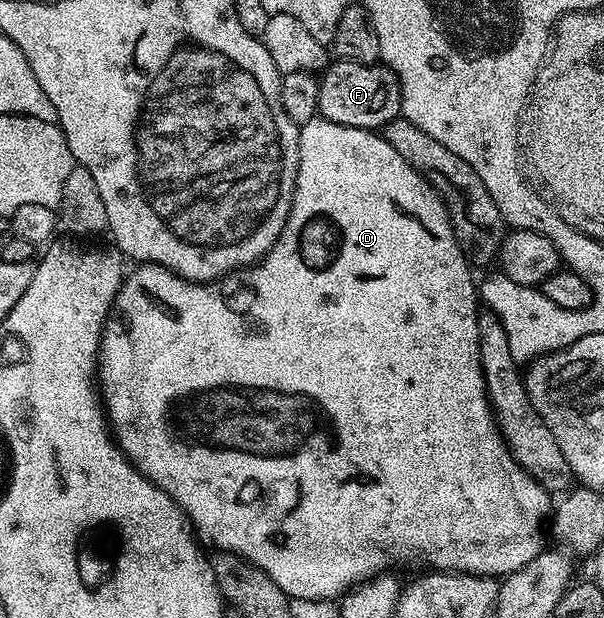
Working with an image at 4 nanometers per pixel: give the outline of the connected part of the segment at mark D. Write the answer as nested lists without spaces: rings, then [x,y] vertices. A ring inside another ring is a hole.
[[[325,120],[306,122],[300,127],[300,145],[302,147],[302,161],[296,176],[294,189],[294,208],[291,210],[286,227],[280,232],[277,244],[270,249],[267,257],[260,264],[245,267],[244,272],[225,275],[221,280],[209,284],[204,282],[187,282],[176,274],[167,272],[162,266],[153,264],[138,264],[133,268],[134,274],[127,273],[116,299],[116,312],[111,313],[106,327],[102,330],[102,349],[100,351],[100,393],[105,409],[108,411],[108,421],[111,431],[116,435],[118,447],[126,451],[126,457],[131,464],[142,473],[149,482],[157,482],[161,490],[176,500],[190,520],[191,527],[196,531],[199,539],[211,542],[218,552],[229,552],[255,562],[258,567],[272,579],[286,597],[303,598],[304,600],[341,599],[350,593],[351,589],[362,585],[363,582],[377,578],[383,572],[393,571],[393,566],[406,566],[409,562],[423,562],[426,568],[433,568],[438,572],[461,572],[463,574],[484,574],[487,576],[505,576],[524,568],[526,562],[533,560],[534,555],[541,554],[544,549],[542,543],[542,514],[549,515],[552,502],[542,498],[544,491],[530,474],[527,474],[517,460],[510,456],[510,450],[502,441],[501,434],[496,432],[494,411],[488,408],[486,401],[486,381],[480,377],[478,364],[478,315],[480,302],[477,297],[470,298],[470,270],[469,265],[462,266],[464,255],[454,236],[453,226],[448,224],[446,204],[439,195],[433,193],[425,185],[415,171],[409,169],[404,160],[396,152],[396,148],[384,144],[381,137],[368,136],[367,131],[351,130],[340,124],[332,124]]]

